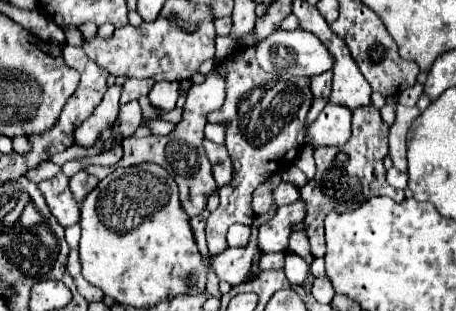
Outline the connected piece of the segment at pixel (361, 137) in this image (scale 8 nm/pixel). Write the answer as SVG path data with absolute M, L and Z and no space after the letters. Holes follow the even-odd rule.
M375 105L371 107L361 107L353 113L353 125L351 125L351 137L345 145L341 147L319 147L315 149L315 163L317 163L317 173L315 177L301 187L301 201L305 203L305 235L311 245L311 255L313 257L323 257L325 255L325 239L323 239L323 219L331 211L353 211L361 207L365 201L369 201L371 195L387 195L393 201L401 203L405 199L403 191L397 191L387 185L385 181L385 167L383 167L383 157L387 155L389 147L389 125L381 119L379 109ZM341 187L347 187L355 201L345 201L341 197Z

